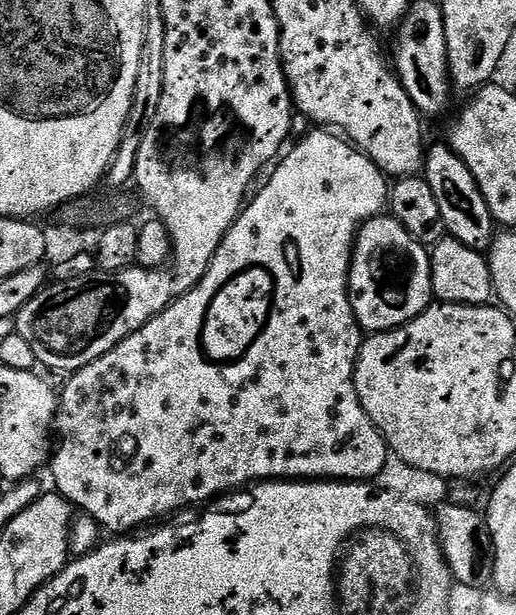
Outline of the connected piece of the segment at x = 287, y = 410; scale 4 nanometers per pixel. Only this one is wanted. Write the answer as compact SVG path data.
M315 128L312 134L305 135L289 150L270 171L271 179L263 187L260 185L250 201L239 211L239 217L221 240L203 279L188 294L181 296L171 306L166 306L157 317L150 318L137 332L105 352L105 356L74 371L63 390L61 386L57 398L57 445L49 462L49 471L55 477L54 489L72 507L79 509L80 506L79 510L98 522L104 531L112 530L112 535L123 536L138 531L135 530L138 526L143 526L154 518L163 518L167 512L179 510L193 502L209 502L257 482L367 482L378 479L385 467L389 455L387 442L373 420L369 420L355 387L355 364L359 361L361 331L349 300L347 277L351 271L351 252L355 248L355 238L359 235L360 228L367 219L380 217L388 205L389 178L369 155L327 128Z

